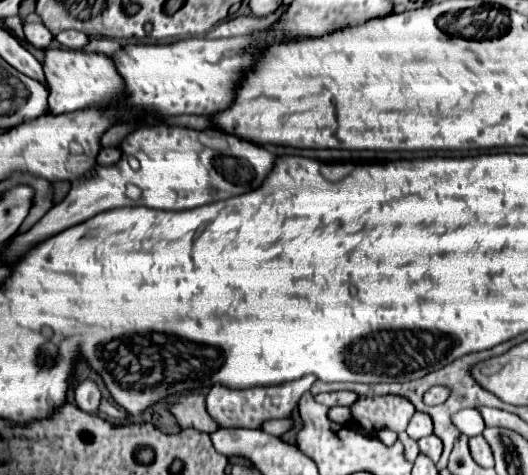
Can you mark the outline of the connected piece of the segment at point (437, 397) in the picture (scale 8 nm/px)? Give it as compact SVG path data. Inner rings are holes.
M430 388L426 394L424 394L424 404L428 406L436 406L436 404L442 404L444 400L448 398L448 388Z

